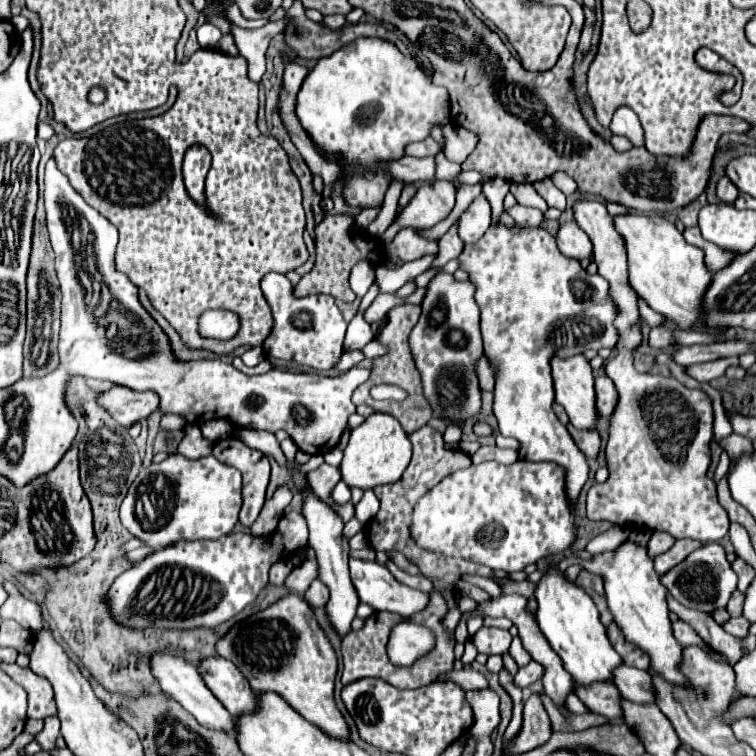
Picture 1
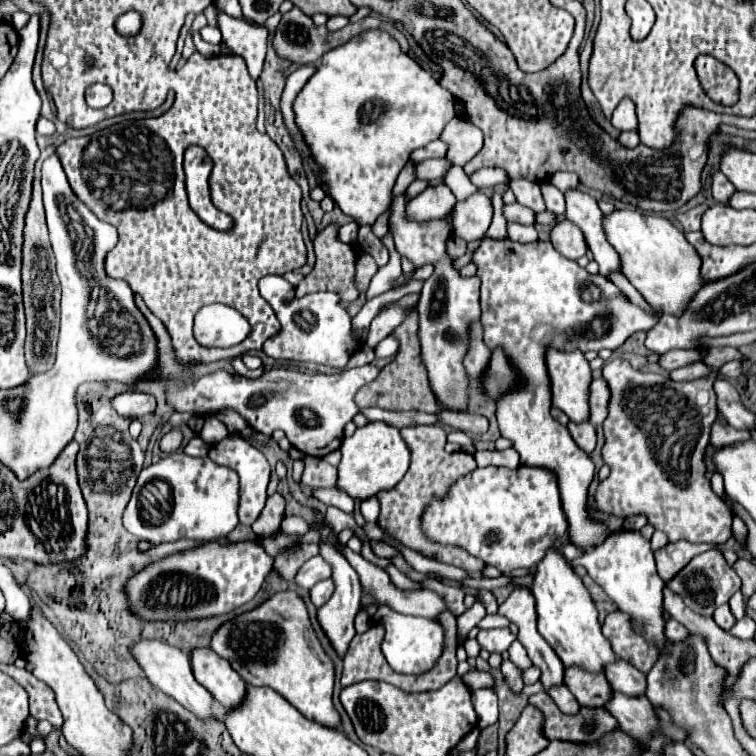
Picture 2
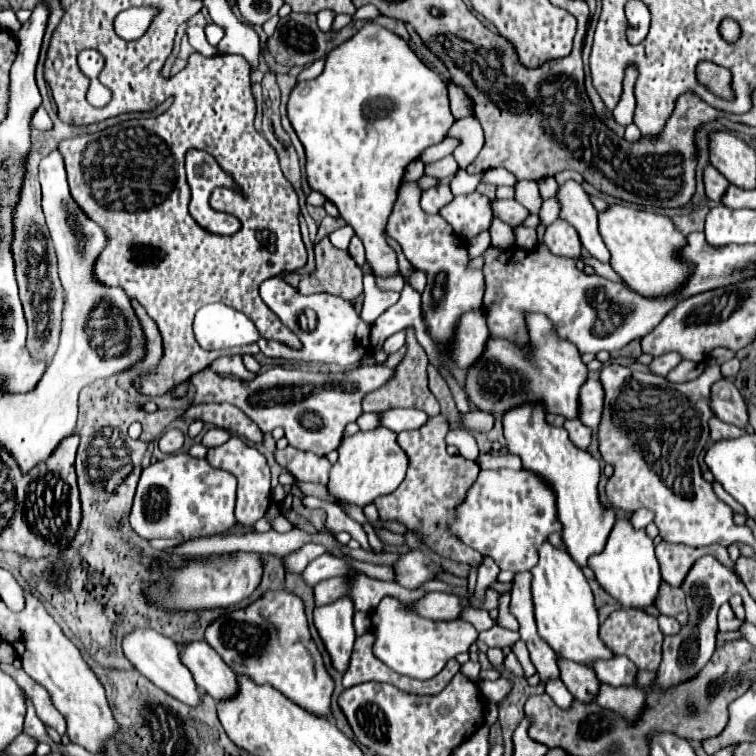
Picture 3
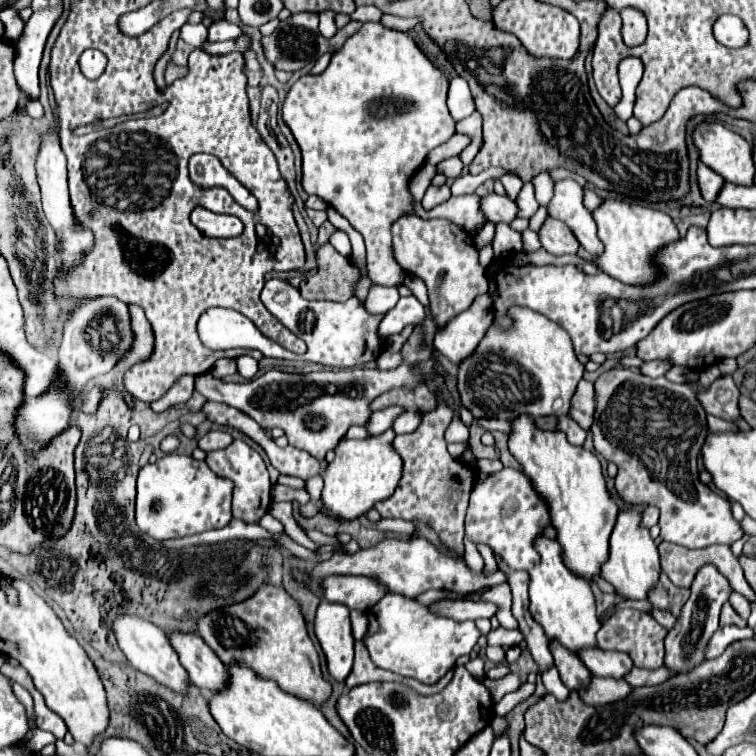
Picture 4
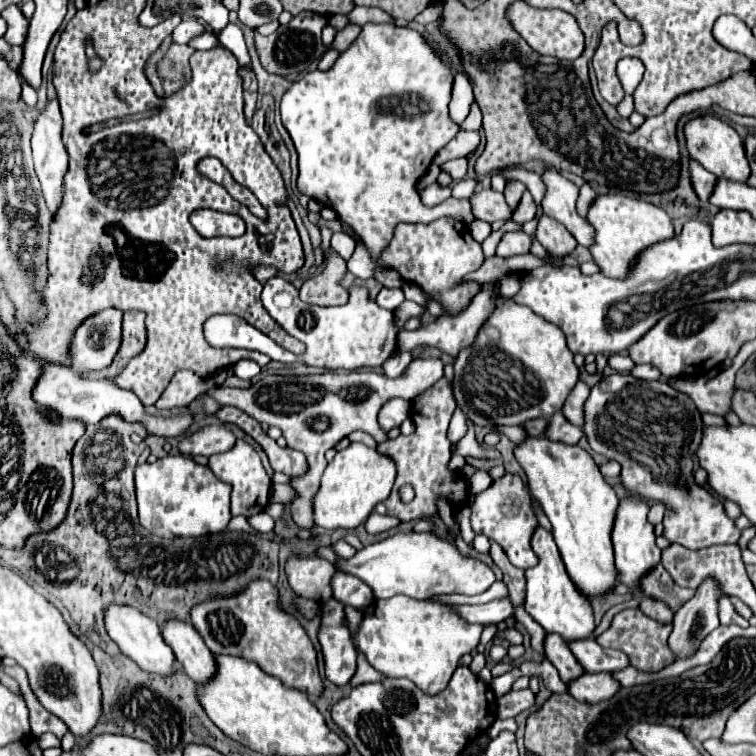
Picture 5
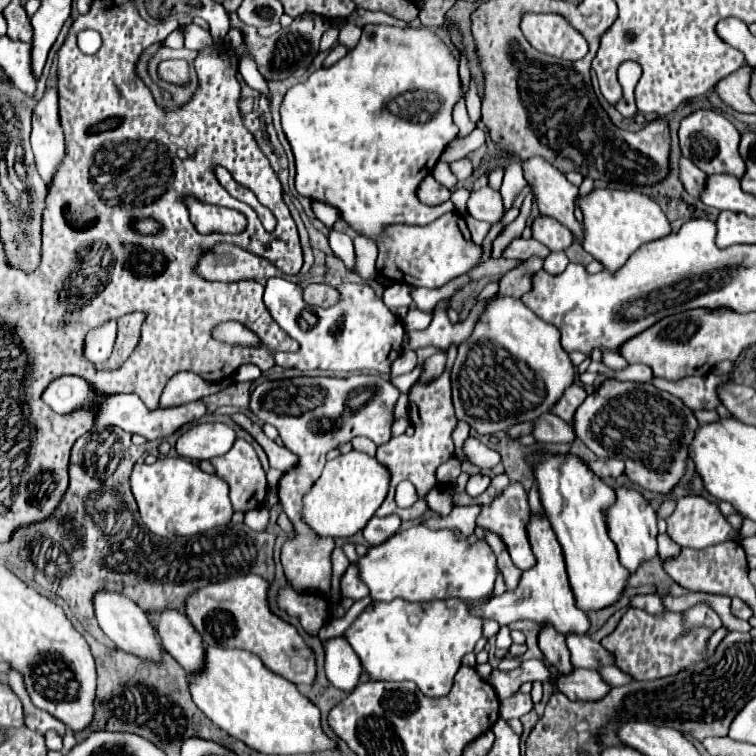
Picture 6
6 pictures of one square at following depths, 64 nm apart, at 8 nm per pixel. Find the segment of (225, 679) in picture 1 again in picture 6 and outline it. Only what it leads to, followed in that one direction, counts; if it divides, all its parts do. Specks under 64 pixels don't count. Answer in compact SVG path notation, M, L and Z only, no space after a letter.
M168 608L160 614L158 638L162 640L166 652L188 674L202 668L204 642L198 636L198 632L194 632L194 626L190 624L190 620L186 620L186 614L182 610Z

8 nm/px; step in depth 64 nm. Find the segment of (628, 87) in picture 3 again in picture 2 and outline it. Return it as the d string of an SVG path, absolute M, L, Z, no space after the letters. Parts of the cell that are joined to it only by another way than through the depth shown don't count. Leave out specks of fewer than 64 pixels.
M622 98L622 102L616 106L616 110L612 114L612 124L622 132L636 130L638 120L636 120L636 112L634 112L634 102L630 98Z

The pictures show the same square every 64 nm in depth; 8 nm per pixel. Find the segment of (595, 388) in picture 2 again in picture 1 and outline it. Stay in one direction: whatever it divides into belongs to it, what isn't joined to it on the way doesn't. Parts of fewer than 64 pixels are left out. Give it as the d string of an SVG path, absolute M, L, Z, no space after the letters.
M598 376L596 378L596 406L598 406L598 416L612 414L616 402L618 402L618 398L616 398L614 382L608 376Z

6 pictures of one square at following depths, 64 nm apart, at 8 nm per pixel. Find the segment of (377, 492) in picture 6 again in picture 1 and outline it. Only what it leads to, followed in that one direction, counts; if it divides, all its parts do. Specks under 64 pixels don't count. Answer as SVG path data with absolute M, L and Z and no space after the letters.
M376 412L370 418L366 418L364 424L354 428L350 434L340 464L342 482L346 482L348 488L360 488L360 490L374 490L376 486L394 484L402 478L406 466L410 464L410 456L412 456L412 444L404 428L398 424L398 420L394 420L394 416L390 414Z

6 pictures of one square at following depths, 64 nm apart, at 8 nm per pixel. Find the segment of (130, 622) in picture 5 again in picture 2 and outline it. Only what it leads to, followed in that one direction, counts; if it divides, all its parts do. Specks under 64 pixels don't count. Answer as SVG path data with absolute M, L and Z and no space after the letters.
M146 638L146 640L138 640L136 644L130 646L130 654L132 658L138 662L138 666L142 668L144 676L158 686L164 694L172 696L176 702L180 702L184 708L188 708L190 712L196 712L198 716L212 716L212 696L206 688L202 688L192 674L190 668L190 658L176 646L156 640L156 638Z

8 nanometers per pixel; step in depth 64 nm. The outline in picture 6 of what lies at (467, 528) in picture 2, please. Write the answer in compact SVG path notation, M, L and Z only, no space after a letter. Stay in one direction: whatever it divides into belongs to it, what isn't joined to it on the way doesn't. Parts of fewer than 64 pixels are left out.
M510 482L508 488L506 488L506 492L502 492L500 496L496 496L490 506L482 506L482 512L480 512L478 520L476 520L476 524L482 526L484 530L492 530L492 532L496 532L496 534L502 536L504 544L508 546L508 552L512 556L514 566L520 568L520 570L528 570L528 568L532 568L536 564L532 548L530 548L530 542L528 542L528 536L526 536L528 518L530 518L528 496L526 496L522 484Z

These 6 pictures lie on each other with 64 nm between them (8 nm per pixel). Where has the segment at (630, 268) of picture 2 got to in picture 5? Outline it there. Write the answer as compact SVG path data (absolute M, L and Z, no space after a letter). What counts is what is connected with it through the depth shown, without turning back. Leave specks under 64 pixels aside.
M617 190L602 196L588 208L586 220L594 226L594 244L588 248L594 256L594 262L600 270L610 278L622 278L630 270L630 260L636 258L638 252L656 244L660 240L668 240L674 234L670 216L650 202L643 200L638 194L628 190Z

